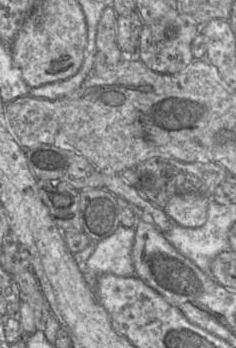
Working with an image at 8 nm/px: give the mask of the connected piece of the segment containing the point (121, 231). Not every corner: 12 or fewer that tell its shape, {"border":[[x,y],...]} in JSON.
{"border":[[120,225],[83,264],[92,290],[101,274],[135,276],[134,227]]}

